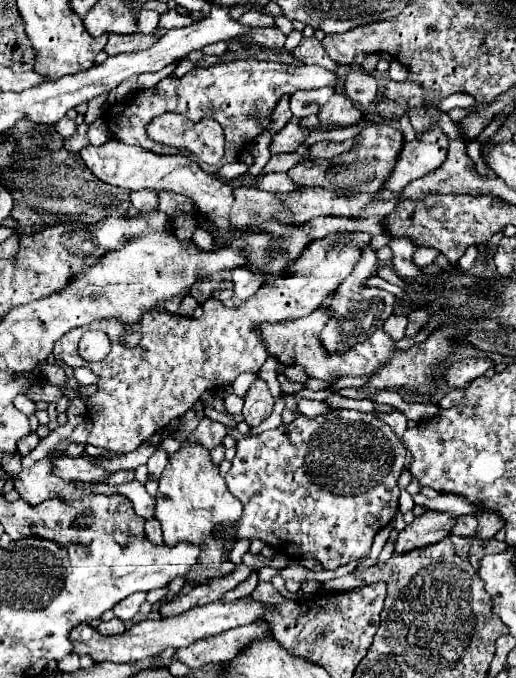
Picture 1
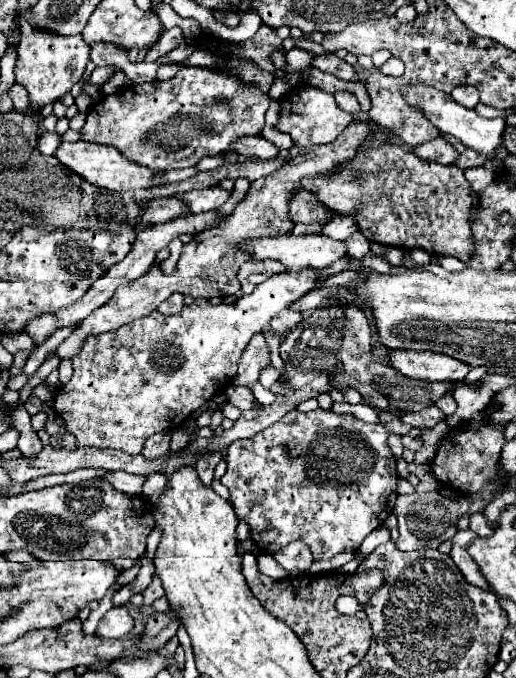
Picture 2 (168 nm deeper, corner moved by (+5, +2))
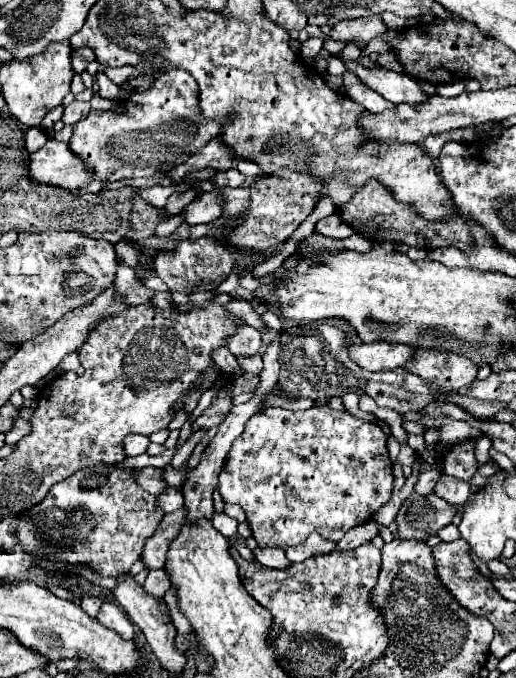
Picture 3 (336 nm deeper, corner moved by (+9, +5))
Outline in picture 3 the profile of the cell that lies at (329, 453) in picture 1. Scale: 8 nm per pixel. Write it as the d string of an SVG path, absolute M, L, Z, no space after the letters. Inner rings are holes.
M324 405L324 407L310 407L306 411L286 411L286 409L272 407L272 409L262 409L256 415L252 415L252 419L246 423L244 433L232 443L232 449L230 449L230 453L224 461L222 473L220 473L218 489L220 489L220 495L226 503L236 503L244 509L246 521L252 529L252 537L256 539L258 547L282 547L282 549L286 549L290 545L302 545L314 531L320 533L324 539L338 543L346 535L348 529L370 521L376 515L376 511L384 503L390 501L392 483L394 483L394 475L392 475L392 461L390 461L388 449L386 449L386 433L374 423L354 419L348 411L334 411L334 409Z

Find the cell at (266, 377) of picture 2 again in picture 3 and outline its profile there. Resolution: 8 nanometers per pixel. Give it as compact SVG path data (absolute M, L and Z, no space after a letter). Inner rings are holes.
M254 355L254 357L250 357L250 359L238 359L238 363L240 363L240 367L242 367L244 371L248 371L248 373L258 375L258 373L262 371L262 357L260 357L260 355Z

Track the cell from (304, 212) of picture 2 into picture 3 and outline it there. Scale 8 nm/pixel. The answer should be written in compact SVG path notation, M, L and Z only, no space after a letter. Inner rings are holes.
M334 213L334 215L328 215L324 219L320 219L316 223L316 233L324 235L324 237L336 237L336 239L346 239L354 233L354 229L346 223L342 223L342 219Z

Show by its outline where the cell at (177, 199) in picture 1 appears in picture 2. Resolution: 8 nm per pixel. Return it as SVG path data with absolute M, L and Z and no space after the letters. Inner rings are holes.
M212 186L206 190L192 190L192 192L180 194L178 198L182 198L194 214L198 214L198 212L210 212L220 208L228 200L228 196L230 196L228 190L222 190L220 186Z

